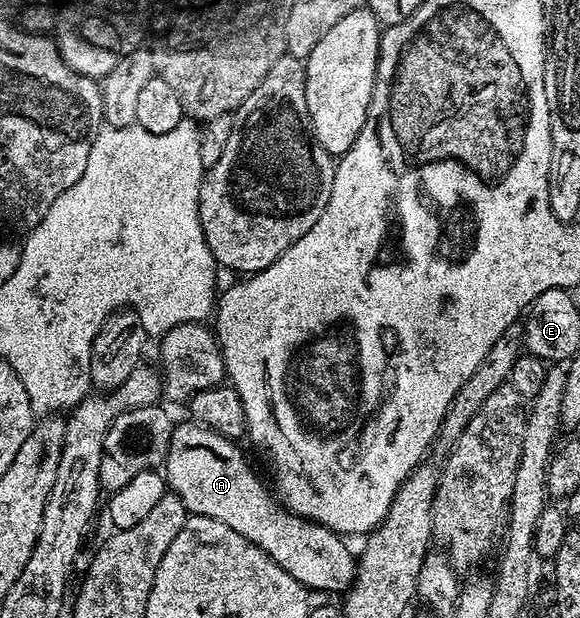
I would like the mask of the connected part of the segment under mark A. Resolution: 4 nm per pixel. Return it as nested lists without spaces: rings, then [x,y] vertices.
[[[186,420],[183,426],[182,423],[175,425],[174,435],[170,438],[170,451],[166,454],[164,463],[164,477],[169,489],[180,496],[191,515],[208,516],[228,524],[228,528],[240,532],[240,536],[259,546],[270,559],[280,564],[280,568],[284,568],[284,572],[288,572],[288,576],[306,587],[307,591],[327,590],[330,594],[341,595],[349,590],[356,573],[356,554],[346,547],[347,539],[318,522],[287,510],[275,495],[274,499],[266,491],[265,484],[254,475],[245,452],[238,446],[241,445],[235,439],[220,436],[215,430],[200,426],[193,420]]]

